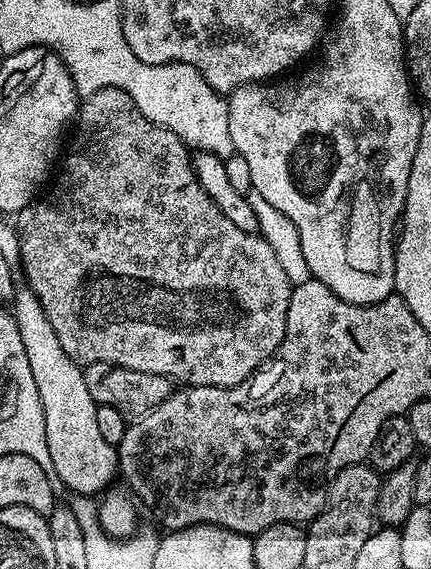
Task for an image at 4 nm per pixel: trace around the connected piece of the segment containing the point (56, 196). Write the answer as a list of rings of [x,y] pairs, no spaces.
[[[101,90],[89,95],[78,107],[69,142],[70,155],[62,162],[62,175],[55,180],[50,191],[47,189],[41,197],[22,209],[22,227],[19,225],[16,230],[22,257],[20,270],[26,273],[25,285],[39,298],[40,307],[52,324],[64,352],[82,368],[92,364],[119,366],[132,372],[164,376],[171,383],[182,386],[235,386],[246,381],[263,363],[273,358],[286,331],[286,312],[292,284],[288,276],[284,276],[284,268],[280,268],[280,260],[276,260],[272,244],[268,244],[261,233],[249,234],[236,228],[236,224],[232,224],[224,212],[220,212],[198,182],[188,154],[186,158],[188,150],[182,139],[148,120],[124,92]]]

